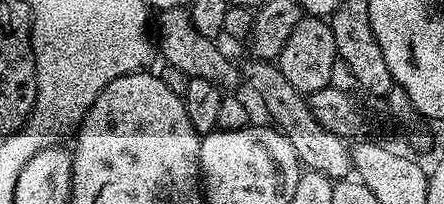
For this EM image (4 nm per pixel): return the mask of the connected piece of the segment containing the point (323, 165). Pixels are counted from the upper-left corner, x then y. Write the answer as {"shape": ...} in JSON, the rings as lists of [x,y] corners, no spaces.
{"shape":[[[248,59],[247,65],[242,65],[241,76],[247,84],[267,103],[267,112],[276,120],[278,131],[286,136],[287,141],[299,156],[300,165],[304,169],[320,172],[331,181],[341,180],[352,175],[351,149],[348,141],[342,136],[333,134],[313,118],[313,110],[305,99],[304,93],[295,89],[281,74],[278,63],[269,60]]]}

